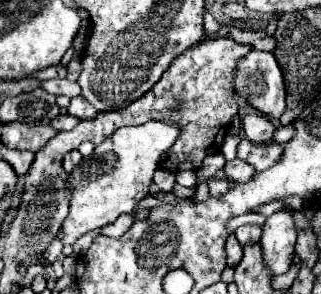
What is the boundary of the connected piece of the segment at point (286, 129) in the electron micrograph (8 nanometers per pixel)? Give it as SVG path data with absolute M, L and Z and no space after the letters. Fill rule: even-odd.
M279 125L274 132L275 142L278 144L285 144L290 141L295 134L295 128L293 125L282 126Z

